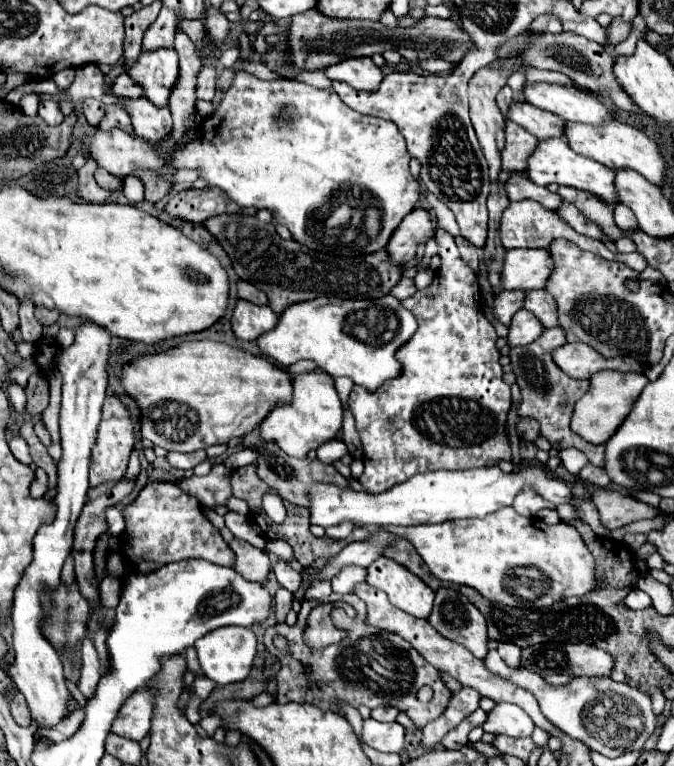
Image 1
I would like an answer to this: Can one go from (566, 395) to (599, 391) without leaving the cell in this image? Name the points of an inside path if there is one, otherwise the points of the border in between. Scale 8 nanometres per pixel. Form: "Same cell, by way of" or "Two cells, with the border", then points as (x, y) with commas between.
Two cells, with the border (590, 380), (589, 390), (575, 405), (571, 429), (577, 435), (583, 437), (585, 441), (593, 443), (593, 445), (606, 444)

